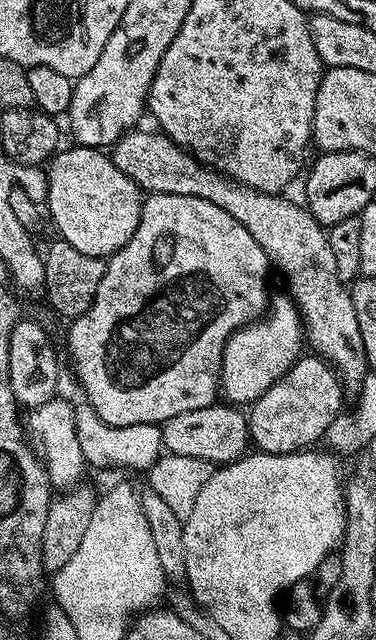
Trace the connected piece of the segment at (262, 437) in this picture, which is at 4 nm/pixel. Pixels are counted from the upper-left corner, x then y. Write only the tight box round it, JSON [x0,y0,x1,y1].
[249,355,345,453]

